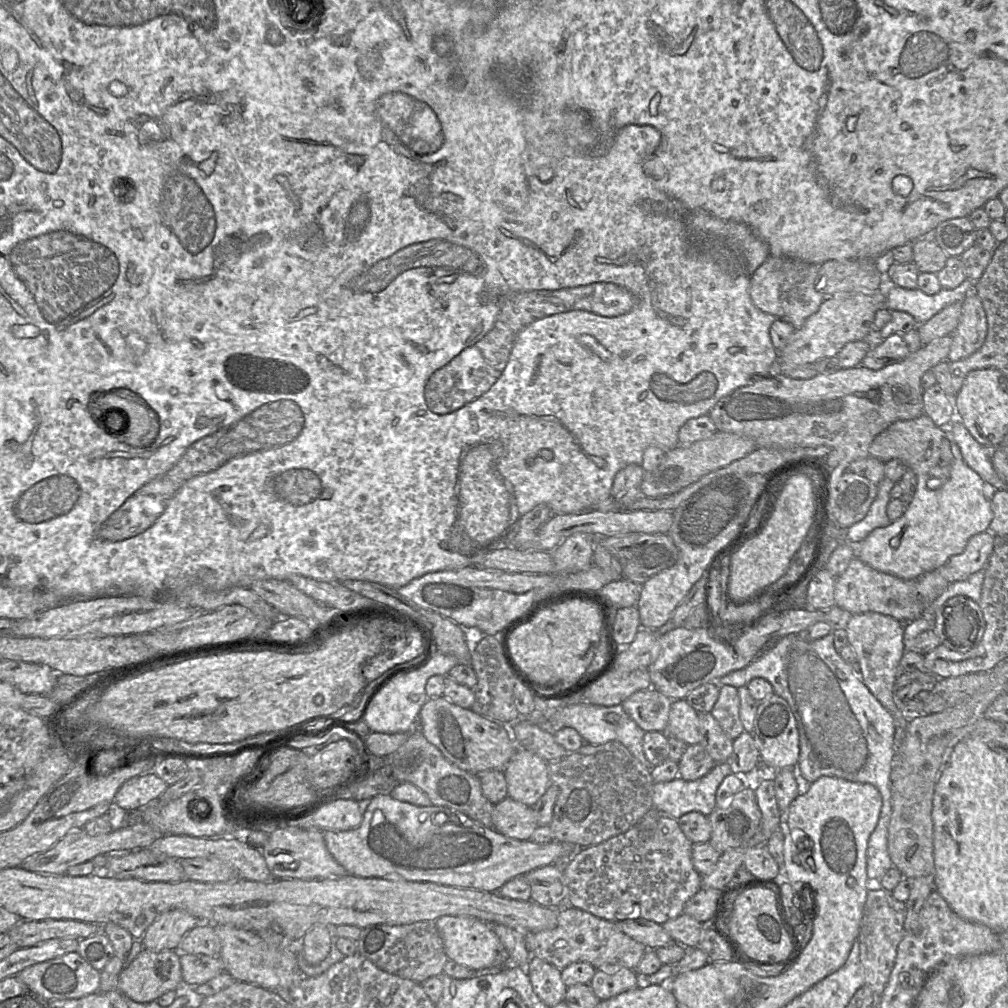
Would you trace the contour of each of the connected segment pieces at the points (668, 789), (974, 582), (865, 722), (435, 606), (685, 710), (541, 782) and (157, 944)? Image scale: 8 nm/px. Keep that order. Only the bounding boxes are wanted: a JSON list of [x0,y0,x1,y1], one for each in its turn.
[[653,762,731,820],[923,569,984,621],[709,632,895,886],[398,564,621,636],[665,699,701,745],[503,749,550,806],[140,909,199,951]]

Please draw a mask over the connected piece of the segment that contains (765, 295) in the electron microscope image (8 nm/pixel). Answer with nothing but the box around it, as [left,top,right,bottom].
[749,256,827,329]

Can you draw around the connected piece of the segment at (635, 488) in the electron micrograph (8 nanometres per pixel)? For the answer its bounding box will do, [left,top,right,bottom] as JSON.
[611,464,645,510]

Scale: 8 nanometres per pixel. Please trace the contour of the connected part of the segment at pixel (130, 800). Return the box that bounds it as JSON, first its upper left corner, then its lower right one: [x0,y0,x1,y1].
[114,774,169,811]

